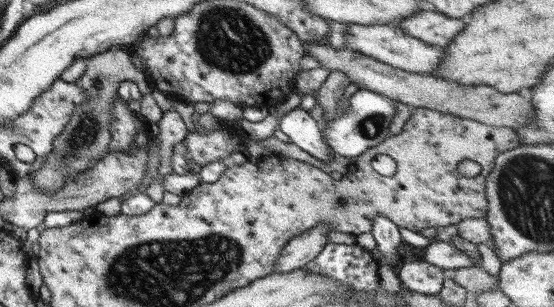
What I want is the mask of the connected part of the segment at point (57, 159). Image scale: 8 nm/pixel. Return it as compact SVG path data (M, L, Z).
M115 47L98 53L94 57L86 58L87 70L75 84L85 89L88 99L84 103L76 105L74 115L54 138L53 148L45 157L39 170L29 175L32 185L34 185L33 189L57 191L63 187L66 179L92 168L93 164L109 153L109 145L112 139L110 131L111 121L113 121L112 104L118 98L118 88L123 81L137 83L142 95L152 93L155 90L150 78L132 64L129 54L126 50Z

